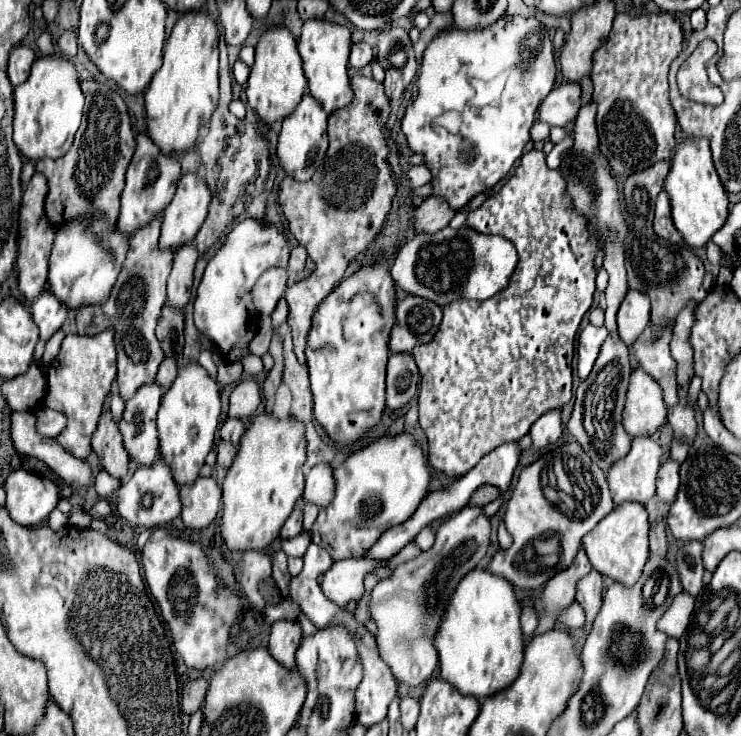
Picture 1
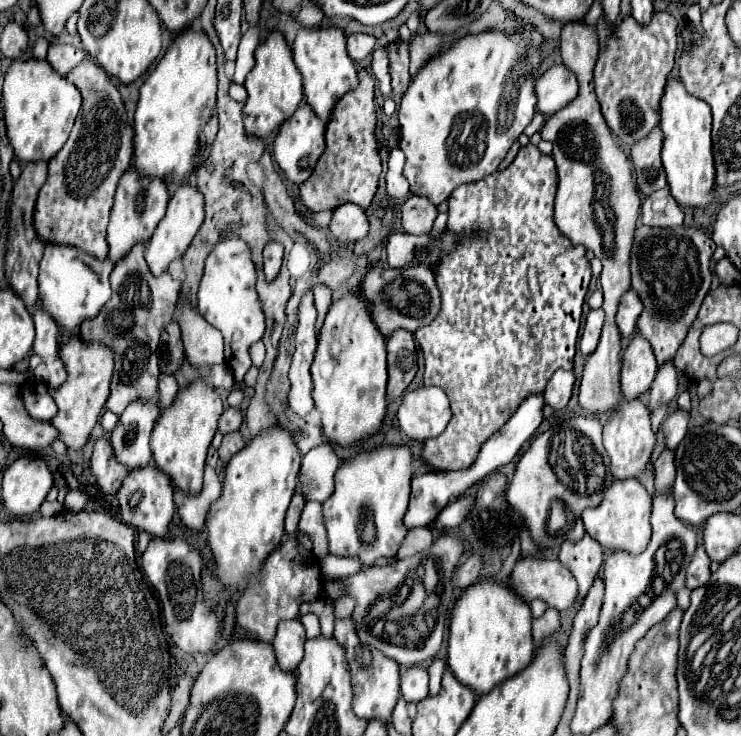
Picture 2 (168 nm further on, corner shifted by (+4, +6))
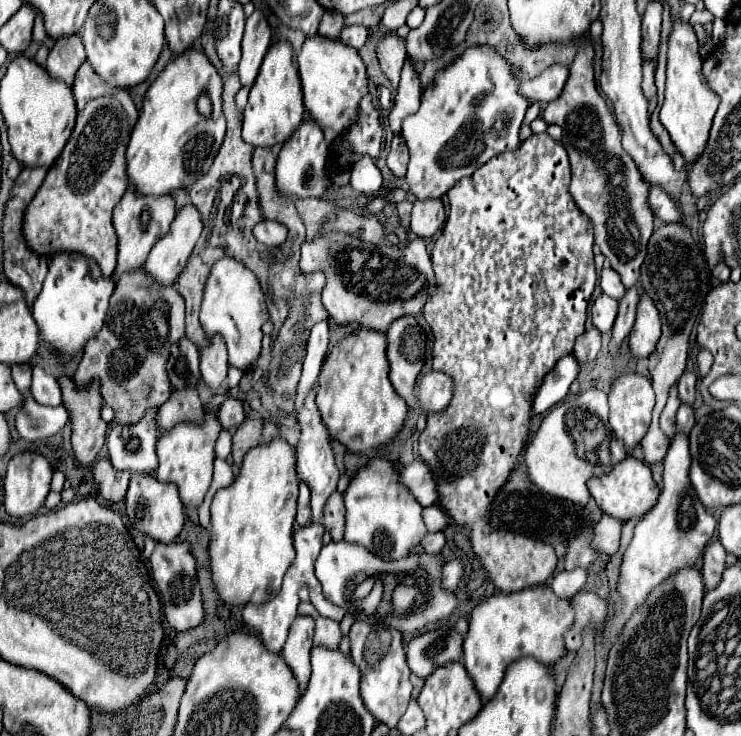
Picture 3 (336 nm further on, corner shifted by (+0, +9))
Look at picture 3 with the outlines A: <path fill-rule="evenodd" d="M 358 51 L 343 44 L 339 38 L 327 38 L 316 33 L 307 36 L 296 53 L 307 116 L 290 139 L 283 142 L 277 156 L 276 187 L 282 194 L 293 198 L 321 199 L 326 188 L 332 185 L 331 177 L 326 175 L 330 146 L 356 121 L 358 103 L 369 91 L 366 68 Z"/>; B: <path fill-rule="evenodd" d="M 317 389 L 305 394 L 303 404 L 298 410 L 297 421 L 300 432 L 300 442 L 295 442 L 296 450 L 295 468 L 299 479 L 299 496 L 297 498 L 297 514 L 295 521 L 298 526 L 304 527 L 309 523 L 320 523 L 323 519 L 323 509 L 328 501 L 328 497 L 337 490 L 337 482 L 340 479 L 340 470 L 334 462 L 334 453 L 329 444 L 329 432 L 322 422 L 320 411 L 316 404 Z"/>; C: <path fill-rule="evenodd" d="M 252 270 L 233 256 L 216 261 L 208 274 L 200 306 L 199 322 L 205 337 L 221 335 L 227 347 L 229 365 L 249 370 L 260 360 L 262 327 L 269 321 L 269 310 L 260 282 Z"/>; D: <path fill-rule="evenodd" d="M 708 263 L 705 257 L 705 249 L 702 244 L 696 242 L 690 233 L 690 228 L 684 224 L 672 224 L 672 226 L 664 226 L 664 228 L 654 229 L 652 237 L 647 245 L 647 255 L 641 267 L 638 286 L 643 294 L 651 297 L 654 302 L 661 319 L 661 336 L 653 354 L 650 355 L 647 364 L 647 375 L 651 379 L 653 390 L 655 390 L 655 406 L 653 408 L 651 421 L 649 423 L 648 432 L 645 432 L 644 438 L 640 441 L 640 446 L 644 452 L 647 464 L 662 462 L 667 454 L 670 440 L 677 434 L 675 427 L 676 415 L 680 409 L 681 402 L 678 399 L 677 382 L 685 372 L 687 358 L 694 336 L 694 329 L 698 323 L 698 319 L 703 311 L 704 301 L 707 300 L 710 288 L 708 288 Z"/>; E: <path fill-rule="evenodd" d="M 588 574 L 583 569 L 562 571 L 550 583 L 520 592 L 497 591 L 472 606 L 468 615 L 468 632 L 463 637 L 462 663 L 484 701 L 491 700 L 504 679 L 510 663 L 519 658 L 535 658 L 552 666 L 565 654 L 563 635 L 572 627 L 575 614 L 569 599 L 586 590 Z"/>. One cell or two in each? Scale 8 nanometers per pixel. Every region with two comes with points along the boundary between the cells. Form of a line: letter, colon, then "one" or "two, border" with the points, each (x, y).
A: two, border (307, 116), (313, 119), (319, 126), (329, 146)
B: two, border (299, 481), (301, 480), (307, 486), (310, 493), (311, 522)
C: one
D: two, border (676, 385), (673, 384), (668, 389), (658, 419), (659, 428), (670, 439)
E: two, border (548, 583), (553, 593), (558, 597), (568, 600)

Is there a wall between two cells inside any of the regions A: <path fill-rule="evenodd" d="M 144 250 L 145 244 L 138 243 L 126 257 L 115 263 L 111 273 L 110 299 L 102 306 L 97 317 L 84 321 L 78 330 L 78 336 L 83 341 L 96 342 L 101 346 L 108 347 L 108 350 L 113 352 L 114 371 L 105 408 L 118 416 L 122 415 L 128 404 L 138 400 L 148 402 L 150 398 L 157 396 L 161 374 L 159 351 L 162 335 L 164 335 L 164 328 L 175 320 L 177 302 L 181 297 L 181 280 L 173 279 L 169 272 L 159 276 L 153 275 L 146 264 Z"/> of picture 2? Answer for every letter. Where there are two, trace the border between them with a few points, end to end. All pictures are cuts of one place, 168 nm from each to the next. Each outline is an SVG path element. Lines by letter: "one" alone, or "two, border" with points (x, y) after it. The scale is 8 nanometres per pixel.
A: one

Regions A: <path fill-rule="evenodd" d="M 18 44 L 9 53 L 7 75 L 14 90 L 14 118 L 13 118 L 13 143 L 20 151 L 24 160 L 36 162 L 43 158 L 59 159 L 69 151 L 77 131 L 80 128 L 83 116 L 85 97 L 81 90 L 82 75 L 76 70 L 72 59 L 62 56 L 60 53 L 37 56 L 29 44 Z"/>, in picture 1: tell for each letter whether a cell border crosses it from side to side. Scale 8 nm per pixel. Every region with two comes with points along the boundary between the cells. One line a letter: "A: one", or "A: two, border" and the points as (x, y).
A: two, border (37, 56), (31, 63), (29, 75), (23, 82), (13, 88)

